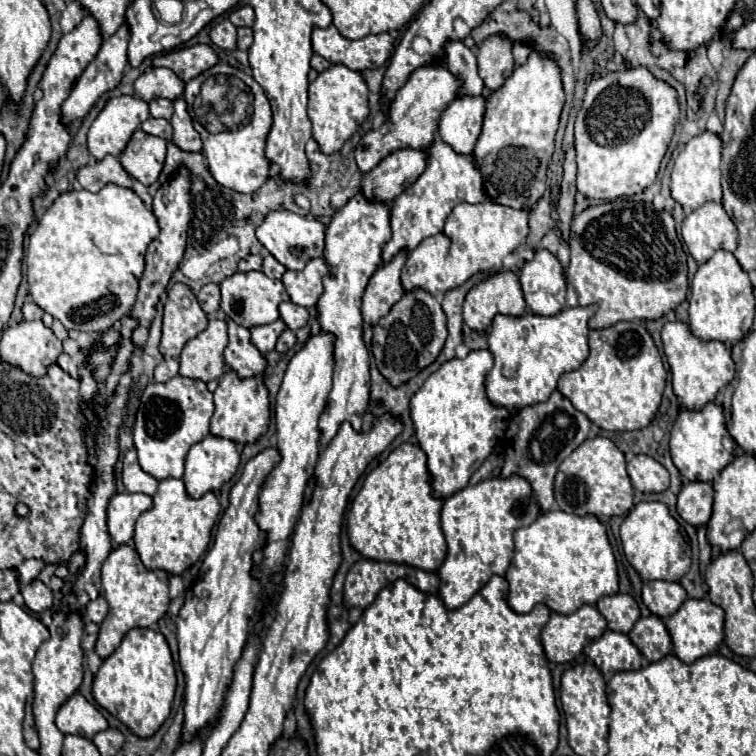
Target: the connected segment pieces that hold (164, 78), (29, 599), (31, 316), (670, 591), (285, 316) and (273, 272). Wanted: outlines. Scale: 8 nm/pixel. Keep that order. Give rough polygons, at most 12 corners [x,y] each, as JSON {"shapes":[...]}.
{"shapes":[[[167,68],[141,74],[135,94],[145,102],[175,100],[183,80]],[[41,580],[21,586],[25,606],[33,612],[49,610],[53,592]],[[27,296],[23,304],[25,320],[39,320],[45,312]],[[679,582],[643,584],[643,602],[667,618],[687,600]],[[281,302],[281,320],[291,330],[303,328],[309,312],[293,302]],[[271,254],[263,258],[263,272],[269,278],[281,278],[285,266]]]}

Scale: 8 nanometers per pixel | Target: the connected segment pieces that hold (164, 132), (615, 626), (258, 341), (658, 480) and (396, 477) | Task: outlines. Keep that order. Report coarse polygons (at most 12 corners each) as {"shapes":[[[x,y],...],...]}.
{"shapes":[[[165,118],[143,122],[147,134],[171,140],[173,128]],[[611,594],[597,602],[609,630],[629,632],[639,618],[631,594]],[[281,320],[251,328],[251,342],[261,354],[275,350],[285,330]],[[651,456],[629,458],[639,492],[663,492],[669,472]],[[403,442],[347,514],[351,546],[421,570],[447,542],[427,456]]]}

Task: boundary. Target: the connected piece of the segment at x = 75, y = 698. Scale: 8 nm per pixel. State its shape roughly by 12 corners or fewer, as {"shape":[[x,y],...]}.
{"shape":[[79,692],[63,702],[55,724],[63,734],[93,738],[105,716]]}

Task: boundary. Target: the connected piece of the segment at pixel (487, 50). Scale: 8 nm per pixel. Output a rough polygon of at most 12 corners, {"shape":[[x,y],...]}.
{"shape":[[487,38],[475,50],[479,76],[497,90],[515,60],[509,38]]}

